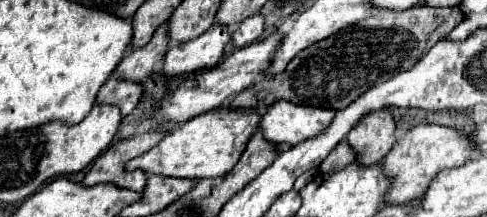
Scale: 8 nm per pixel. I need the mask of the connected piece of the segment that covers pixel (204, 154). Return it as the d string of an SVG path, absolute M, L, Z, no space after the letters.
M218 111L202 113L186 121L180 129L168 133L148 153L126 163L126 171L142 169L146 175L178 177L178 179L206 179L228 173L240 159L250 137L258 131L260 115L256 111L242 111L236 119L222 119Z

